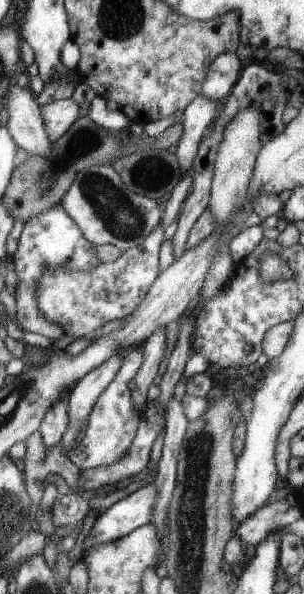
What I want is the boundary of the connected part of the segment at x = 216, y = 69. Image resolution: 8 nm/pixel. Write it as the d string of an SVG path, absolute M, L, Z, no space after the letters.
M226 51L217 55L209 64L201 94L216 102L223 101L238 80L240 71L238 58L233 52Z

